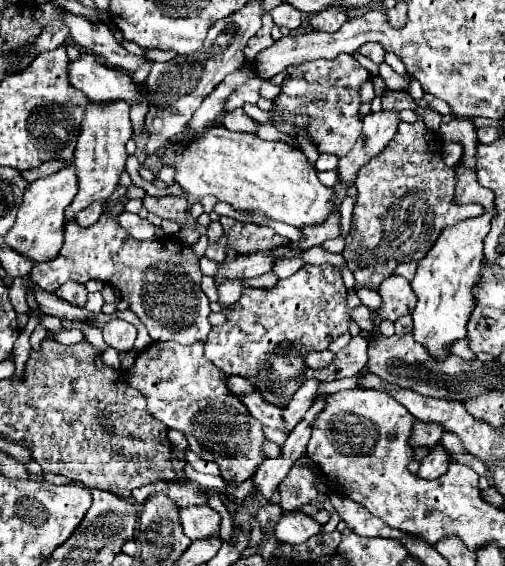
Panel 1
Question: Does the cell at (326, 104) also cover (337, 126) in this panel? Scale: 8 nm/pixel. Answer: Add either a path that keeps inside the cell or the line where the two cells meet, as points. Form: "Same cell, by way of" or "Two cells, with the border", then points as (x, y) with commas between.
Same cell, by way of (330, 115)

